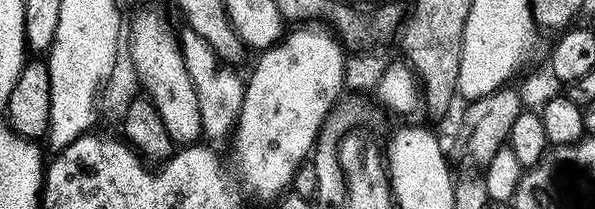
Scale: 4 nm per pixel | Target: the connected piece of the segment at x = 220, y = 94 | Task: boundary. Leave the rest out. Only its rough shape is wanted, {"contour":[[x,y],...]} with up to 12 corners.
{"contour":[[203,37],[180,52],[209,141],[233,135],[245,81]]}

